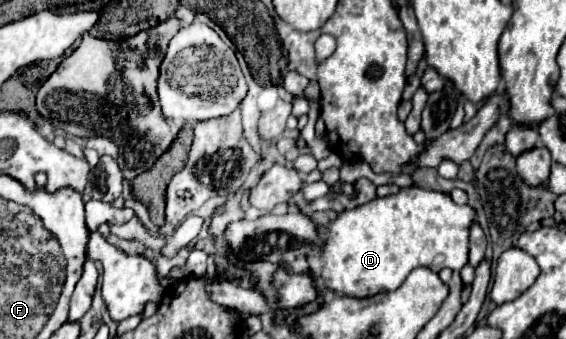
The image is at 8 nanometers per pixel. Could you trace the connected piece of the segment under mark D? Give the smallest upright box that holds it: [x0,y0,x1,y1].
[318,186,476,298]

